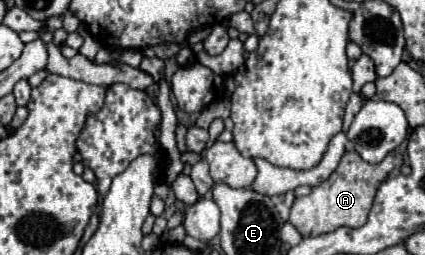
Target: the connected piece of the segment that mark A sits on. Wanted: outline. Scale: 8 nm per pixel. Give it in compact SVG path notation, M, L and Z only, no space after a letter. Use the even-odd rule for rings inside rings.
M347 151L337 165L337 169L331 173L327 181L321 185L313 187L313 191L307 197L295 199L289 215L289 223L303 235L303 237L313 237L321 233L335 231L339 227L361 227L367 221L369 209L373 205L373 197L379 189L379 185L391 177L397 175L403 165L403 157L399 151L389 153L381 163L371 165L363 161L355 151Z

